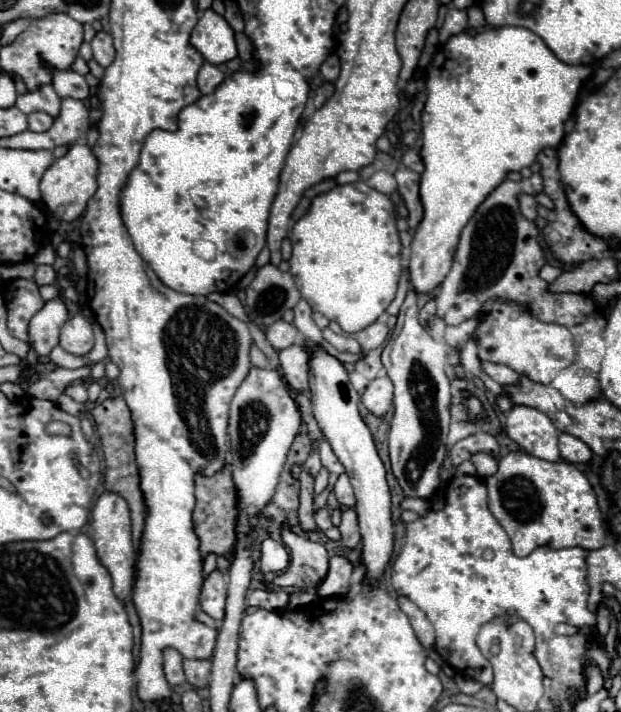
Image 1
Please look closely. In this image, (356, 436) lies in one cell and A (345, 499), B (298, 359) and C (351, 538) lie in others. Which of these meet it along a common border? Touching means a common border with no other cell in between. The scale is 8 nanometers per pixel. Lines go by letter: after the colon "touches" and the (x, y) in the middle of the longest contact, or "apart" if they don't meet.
A: touches (351, 487)
B: touches (307, 365)
C: touches (358, 525)

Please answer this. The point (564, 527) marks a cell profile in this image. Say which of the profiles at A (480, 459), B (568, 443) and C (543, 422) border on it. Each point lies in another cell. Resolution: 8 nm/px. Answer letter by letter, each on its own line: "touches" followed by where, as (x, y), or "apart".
A: touches (497, 468)
B: touches (568, 462)
C: touches (536, 456)

